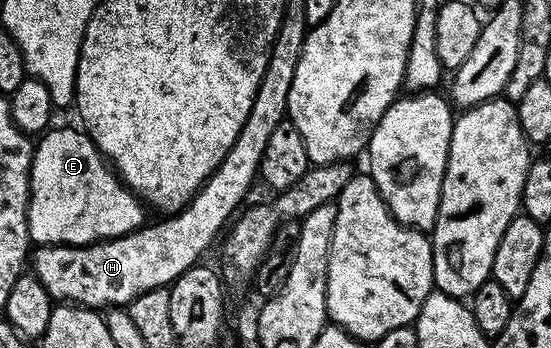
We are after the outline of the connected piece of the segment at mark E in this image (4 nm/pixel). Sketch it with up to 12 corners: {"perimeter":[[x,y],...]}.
{"perimeter":[[86,131],[31,153],[30,243],[144,227],[143,201]]}

